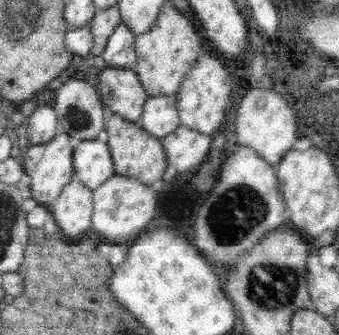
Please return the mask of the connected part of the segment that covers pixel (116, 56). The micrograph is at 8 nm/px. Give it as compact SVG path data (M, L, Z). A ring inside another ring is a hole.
M121 23L115 29L115 33L111 35L105 49L103 59L111 68L135 68L138 60L135 51L135 42L137 34L127 26Z

